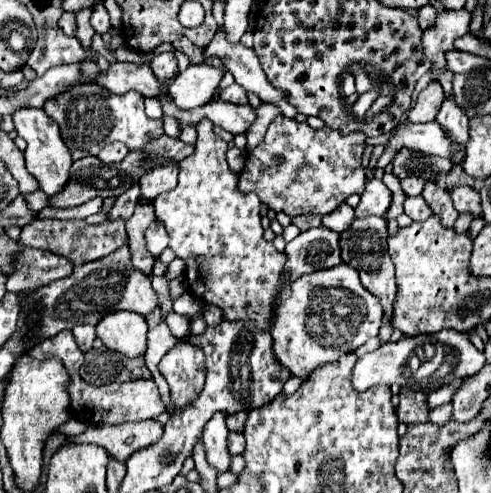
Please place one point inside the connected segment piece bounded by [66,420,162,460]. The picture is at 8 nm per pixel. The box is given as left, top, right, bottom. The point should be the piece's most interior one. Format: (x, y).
(120, 441)

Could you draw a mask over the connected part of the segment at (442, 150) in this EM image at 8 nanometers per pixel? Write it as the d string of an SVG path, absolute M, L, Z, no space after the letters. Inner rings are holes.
M408 120L400 122L384 148L384 154L378 160L378 168L386 168L392 158L398 154L398 150L410 148L424 154L438 154L442 158L452 158L452 154L458 150L456 144L450 142L450 138L444 136L438 122L426 122L426 124L412 124Z

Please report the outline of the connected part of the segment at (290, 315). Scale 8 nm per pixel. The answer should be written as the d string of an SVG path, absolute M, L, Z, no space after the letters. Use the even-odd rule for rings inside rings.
M202 120L196 126L198 138L194 144L194 154L184 158L178 174L178 186L172 192L164 192L154 200L156 218L166 226L170 234L170 248L186 266L198 268L198 278L190 280L190 290L204 302L220 306L224 318L228 320L254 320L258 328L270 330L274 338L276 358L296 376L308 376L316 366L336 362L340 354L354 352L368 338L378 336L382 326L382 306L378 298L370 294L358 278L358 272L348 264L338 264L328 270L318 270L304 276L298 282L282 282L282 268L286 256L276 252L272 242L262 238L264 230L260 226L260 200L254 194L242 194L238 190L238 176L230 170L226 162L226 142L212 132L212 122ZM278 300L278 306L272 302Z

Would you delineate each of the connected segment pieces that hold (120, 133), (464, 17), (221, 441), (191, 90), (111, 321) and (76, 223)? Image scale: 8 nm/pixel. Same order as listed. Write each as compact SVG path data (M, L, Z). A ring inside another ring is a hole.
M78 86L50 98L44 104L44 112L54 122L58 122L62 140L70 148L74 160L96 156L106 144L112 142L122 142L130 150L134 148L142 150L152 138L164 134L162 120L150 120L144 114L144 96L138 92L128 92L118 96L118 94L110 94L100 86Z
M442 10L438 12L434 28L424 32L422 44L426 50L426 58L430 58L432 68L432 82L438 82L438 74L446 68L444 54L450 52L454 46L452 42L464 36L470 28L470 12L468 10Z
M222 412L214 414L214 418L210 418L210 422L204 426L204 436L202 436L202 442L206 448L206 460L218 472L226 472L230 466L230 454L226 448L228 428L224 420L226 420L226 414Z
M196 64L188 66L172 82L168 94L180 110L192 110L204 106L214 98L214 92L224 76L224 68Z
M130 312L108 314L96 326L96 332L104 346L114 352L120 352L128 358L138 358L146 354L148 324L140 314Z
M34 220L32 224L22 228L20 242L28 248L50 250L52 254L68 258L72 264L84 264L104 258L106 254L120 248L122 242L126 242L126 230L124 230L124 220L102 222L96 226L90 226L84 220Z

